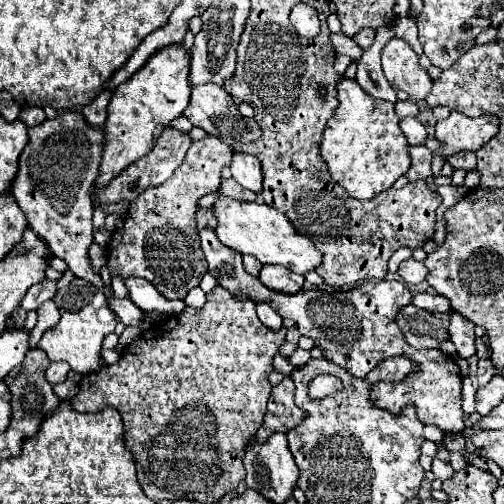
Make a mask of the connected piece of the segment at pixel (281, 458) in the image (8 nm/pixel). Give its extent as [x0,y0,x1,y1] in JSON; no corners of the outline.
[243,433,299,503]

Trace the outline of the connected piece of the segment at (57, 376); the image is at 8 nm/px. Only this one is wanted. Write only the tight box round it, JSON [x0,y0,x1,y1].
[45,363,71,385]

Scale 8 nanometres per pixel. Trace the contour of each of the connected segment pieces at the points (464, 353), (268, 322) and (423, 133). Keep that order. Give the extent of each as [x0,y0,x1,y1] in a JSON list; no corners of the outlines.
[[447,311,475,359],[257,303,283,331],[399,119,429,145]]

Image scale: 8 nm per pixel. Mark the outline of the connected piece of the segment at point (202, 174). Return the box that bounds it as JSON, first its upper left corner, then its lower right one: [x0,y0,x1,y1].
[107,135,233,299]

